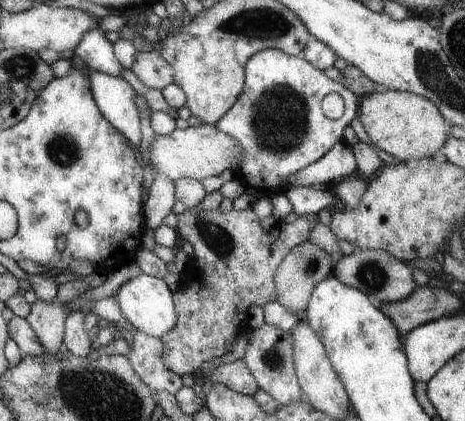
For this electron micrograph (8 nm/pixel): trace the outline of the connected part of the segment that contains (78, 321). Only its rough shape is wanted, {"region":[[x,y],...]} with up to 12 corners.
{"region":[[81,311],[63,323],[64,350],[88,357],[92,344]]}

